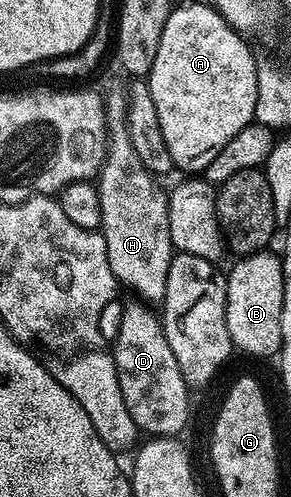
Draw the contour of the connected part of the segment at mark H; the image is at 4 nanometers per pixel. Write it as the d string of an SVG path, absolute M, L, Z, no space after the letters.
M114 90L104 98L106 109L106 158L102 168L96 175L96 185L100 196L102 209L102 224L100 233L104 236L108 248L108 264L112 268L114 277L123 287L126 286L134 294L139 294L141 301L146 304L161 303L168 288L168 270L175 256L172 244L172 232L168 226L168 206L170 200L167 191L158 187L159 179L151 174L144 164L140 164L140 156L136 156L136 148L132 148L132 136L126 127L127 95Z

